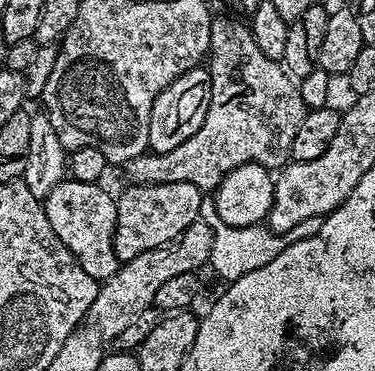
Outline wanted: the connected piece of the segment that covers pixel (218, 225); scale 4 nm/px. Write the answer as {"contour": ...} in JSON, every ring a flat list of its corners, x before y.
{"contour":[[204,194,200,202,200,214,198,219,204,221,208,227,213,230,212,253,209,255,209,267,213,269,225,283,239,280,245,274,252,273,262,266,266,266,268,262,272,262,280,250,287,244,294,244,296,241,302,241,316,234,323,225,322,217,306,218,299,225,294,226,286,233,276,233,264,224,253,224,250,227,234,227,228,226,223,222,218,213,216,213,216,202,213,195]]}

